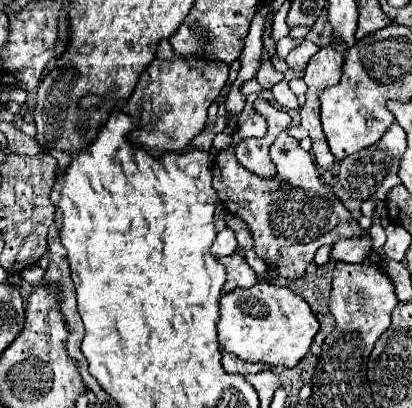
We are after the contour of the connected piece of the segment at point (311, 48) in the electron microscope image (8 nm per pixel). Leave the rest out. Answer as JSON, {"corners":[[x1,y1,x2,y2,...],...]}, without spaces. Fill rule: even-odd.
{"corners":[[304,40,298,48,294,48,288,56,286,56,286,64,292,68,292,70,304,70,308,60,318,52,318,46,310,40]]}

